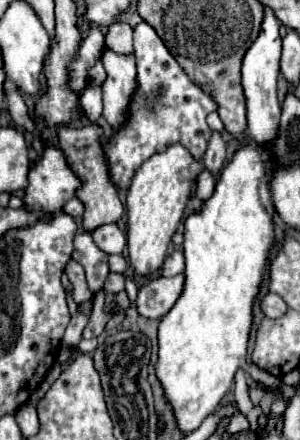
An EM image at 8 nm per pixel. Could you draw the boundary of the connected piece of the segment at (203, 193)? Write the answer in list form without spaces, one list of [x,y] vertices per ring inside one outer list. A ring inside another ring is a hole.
[[[202,171],[200,175],[198,175],[198,193],[196,193],[196,197],[200,199],[200,201],[206,201],[210,195],[212,195],[212,189],[214,189],[214,177],[208,173],[208,171]]]

